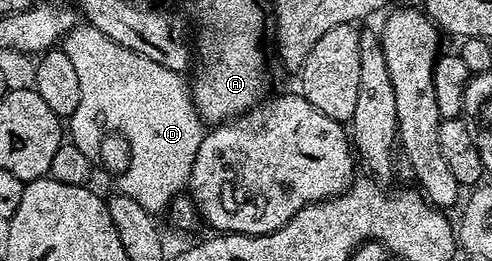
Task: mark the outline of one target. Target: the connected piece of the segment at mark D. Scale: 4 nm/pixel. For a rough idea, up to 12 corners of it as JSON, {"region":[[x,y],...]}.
{"region":[[83,22],[70,143],[132,157],[119,191],[150,213],[187,189],[206,131],[185,77]]}

